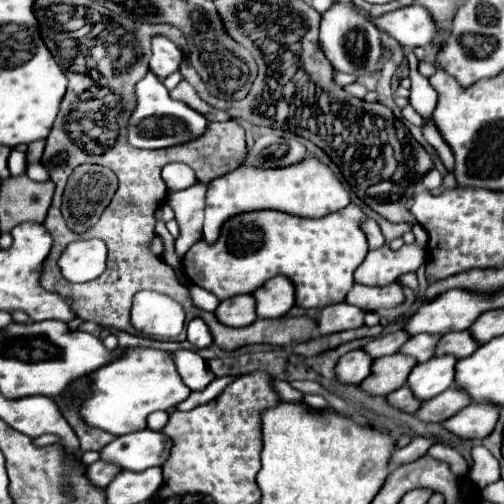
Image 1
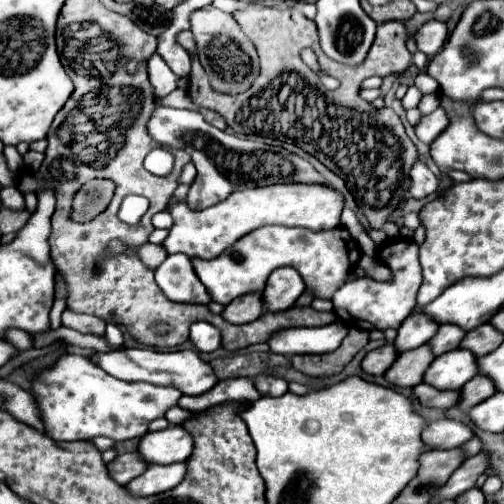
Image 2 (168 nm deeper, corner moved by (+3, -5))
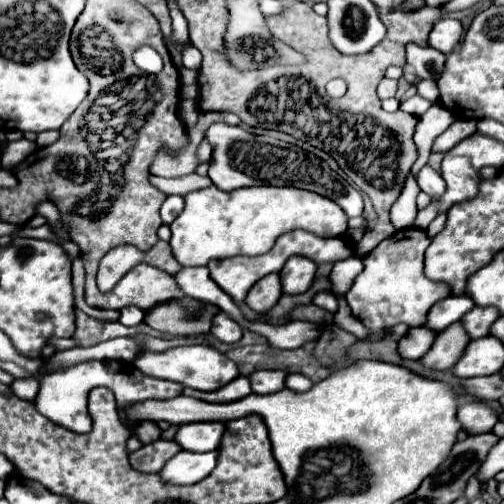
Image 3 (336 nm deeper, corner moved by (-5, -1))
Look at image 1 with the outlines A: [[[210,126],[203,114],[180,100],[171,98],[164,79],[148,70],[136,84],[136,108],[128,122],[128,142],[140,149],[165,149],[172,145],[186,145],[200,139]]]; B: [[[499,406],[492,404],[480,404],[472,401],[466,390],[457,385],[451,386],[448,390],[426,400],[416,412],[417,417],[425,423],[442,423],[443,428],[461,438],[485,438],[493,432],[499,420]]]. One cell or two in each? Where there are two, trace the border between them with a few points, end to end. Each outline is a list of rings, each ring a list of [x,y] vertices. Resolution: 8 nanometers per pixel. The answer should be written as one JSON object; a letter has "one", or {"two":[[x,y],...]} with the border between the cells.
{"A":"one","B":{"two":[[472,401],[453,416],[441,422]]}}

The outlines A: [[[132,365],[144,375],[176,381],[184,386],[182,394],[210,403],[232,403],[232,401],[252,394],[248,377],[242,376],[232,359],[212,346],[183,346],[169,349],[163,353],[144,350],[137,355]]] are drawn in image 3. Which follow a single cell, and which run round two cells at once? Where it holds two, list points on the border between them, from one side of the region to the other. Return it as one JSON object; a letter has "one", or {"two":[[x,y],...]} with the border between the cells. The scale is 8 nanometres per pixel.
{"A":{"two":[[240,374],[215,390],[205,391],[184,386]]}}

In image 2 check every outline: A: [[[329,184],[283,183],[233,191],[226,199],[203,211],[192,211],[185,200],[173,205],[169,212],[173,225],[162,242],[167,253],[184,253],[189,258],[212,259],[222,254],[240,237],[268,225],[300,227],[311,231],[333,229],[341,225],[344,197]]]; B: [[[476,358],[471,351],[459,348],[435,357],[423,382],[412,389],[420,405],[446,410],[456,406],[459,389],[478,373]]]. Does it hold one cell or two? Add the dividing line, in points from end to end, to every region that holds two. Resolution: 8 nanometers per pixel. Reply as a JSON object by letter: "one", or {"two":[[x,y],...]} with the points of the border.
{"A":"one","B":{"two":[[423,382],[440,390],[458,391]]}}

